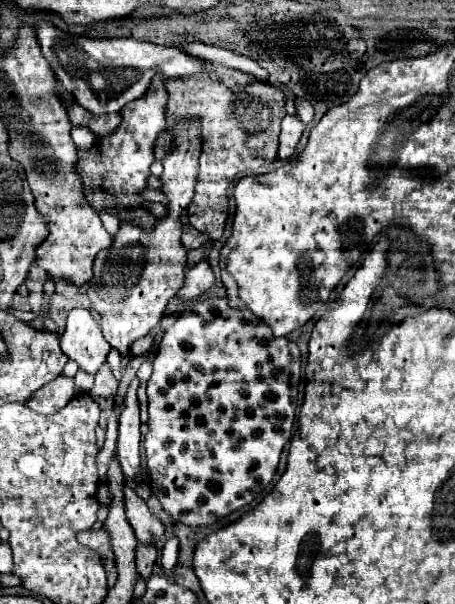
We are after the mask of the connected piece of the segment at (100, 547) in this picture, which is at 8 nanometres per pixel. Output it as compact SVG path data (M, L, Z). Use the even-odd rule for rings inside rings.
M104 529L84 531L78 535L78 541L102 557L102 565L108 575L108 587L112 587L112 583L116 583L116 569L114 569L114 553L110 549L110 541L108 541L106 531Z

